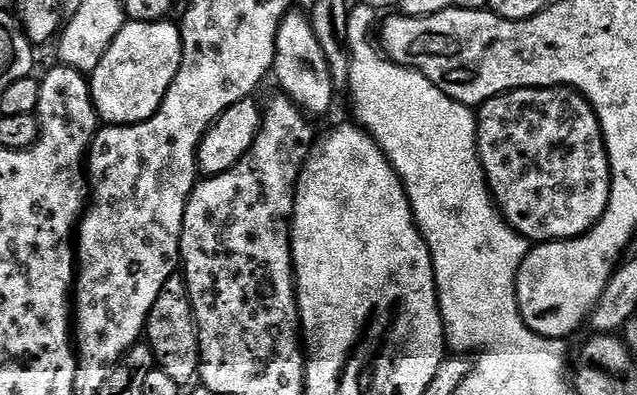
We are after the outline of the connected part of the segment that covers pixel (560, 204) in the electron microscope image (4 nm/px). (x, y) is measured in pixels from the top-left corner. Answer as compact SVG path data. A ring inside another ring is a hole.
M518 87L515 91L506 91L495 99L481 104L477 108L478 121L478 156L486 174L486 184L490 186L490 193L494 196L495 204L506 222L512 229L516 229L528 241L535 244L553 243L560 239L574 239L577 235L584 235L600 221L600 217L610 204L610 159L606 155L606 142L602 136L602 126L598 114L584 96L569 87Z

